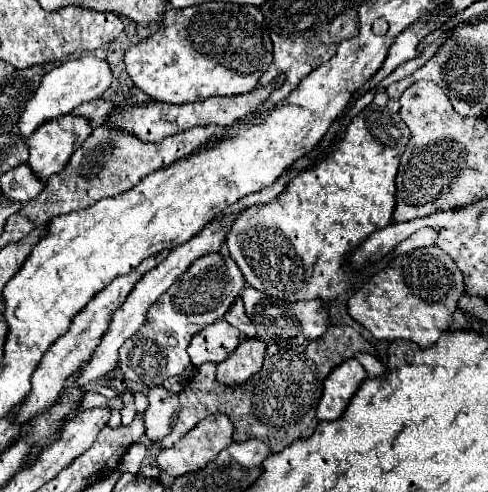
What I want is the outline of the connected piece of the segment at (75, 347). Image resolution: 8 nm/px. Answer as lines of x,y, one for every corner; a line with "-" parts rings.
163,250
159,252
157,256
149,256
145,258
133,272
125,274
125,276
117,276
107,288
103,288
103,292
95,294
95,298
87,304
87,308
83,308
83,312
79,312
79,316
75,316
71,328
67,334
63,334
43,356
41,364
37,366
37,370
33,372
31,376
31,394
27,396
19,416
17,416
17,422
23,424
27,420
31,420
31,416
37,416
39,412
45,412
51,404
55,404
55,396
59,396
59,388
63,388
63,380
67,380
67,376
71,376
71,372
75,372
75,368
79,368
79,364
83,364
83,360
89,360
89,356
93,354
93,350
99,346
103,334
109,330
109,324
111,324
111,316
113,312
127,300
129,292
135,288
135,284
143,278
145,272
153,270
169,252

